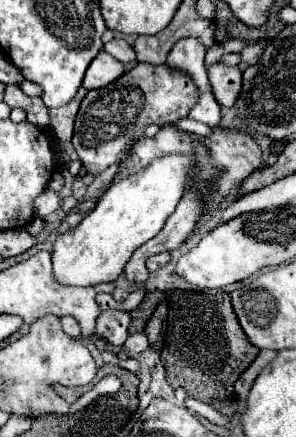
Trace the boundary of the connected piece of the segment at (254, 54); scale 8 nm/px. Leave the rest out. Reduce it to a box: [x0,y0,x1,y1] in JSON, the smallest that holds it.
[241,42,263,64]

